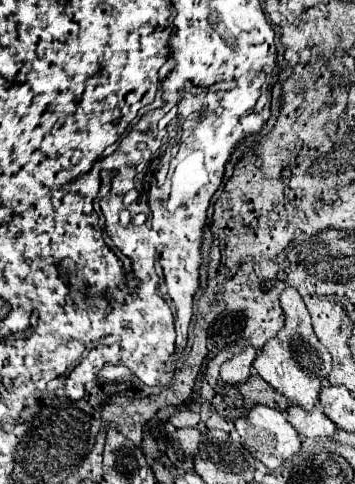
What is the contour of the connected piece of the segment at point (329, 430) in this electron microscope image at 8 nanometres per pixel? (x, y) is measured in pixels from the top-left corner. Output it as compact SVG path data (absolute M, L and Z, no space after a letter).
M289 402L289 424L305 438L327 438L331 440L337 426L325 416L321 406L315 408L315 412L303 412L295 402Z

